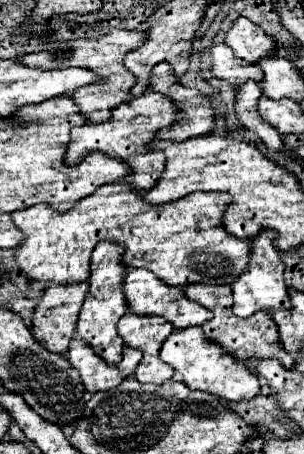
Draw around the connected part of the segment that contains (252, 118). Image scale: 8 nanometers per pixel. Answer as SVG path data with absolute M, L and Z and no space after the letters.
M248 81L246 85L238 87L236 91L236 115L240 119L240 123L254 131L268 149L276 149L276 151L282 151L284 149L284 143L280 139L280 133L270 127L270 123L266 123L260 115L258 115L258 99L262 97L262 91L258 91L258 83L252 83Z

